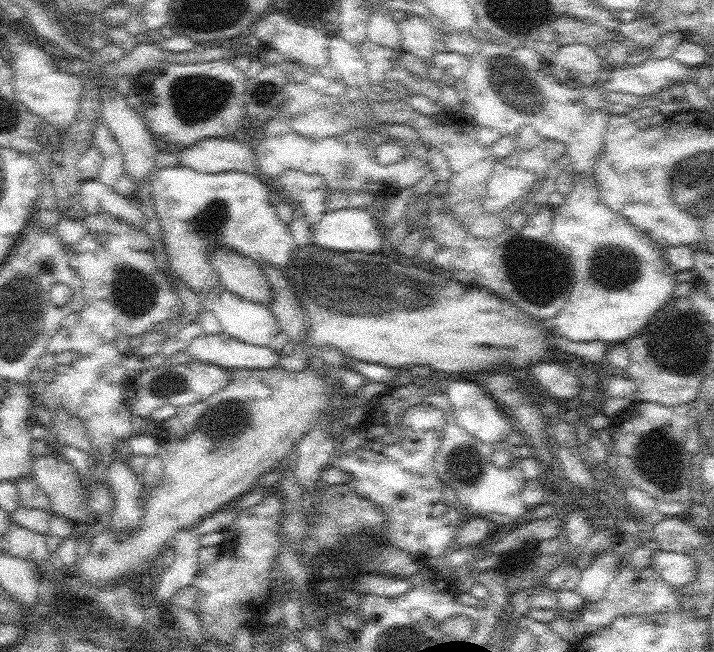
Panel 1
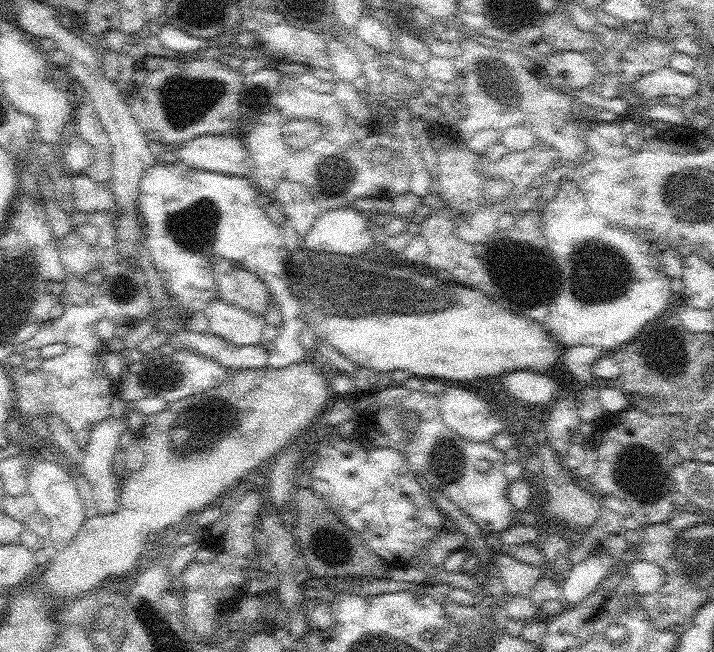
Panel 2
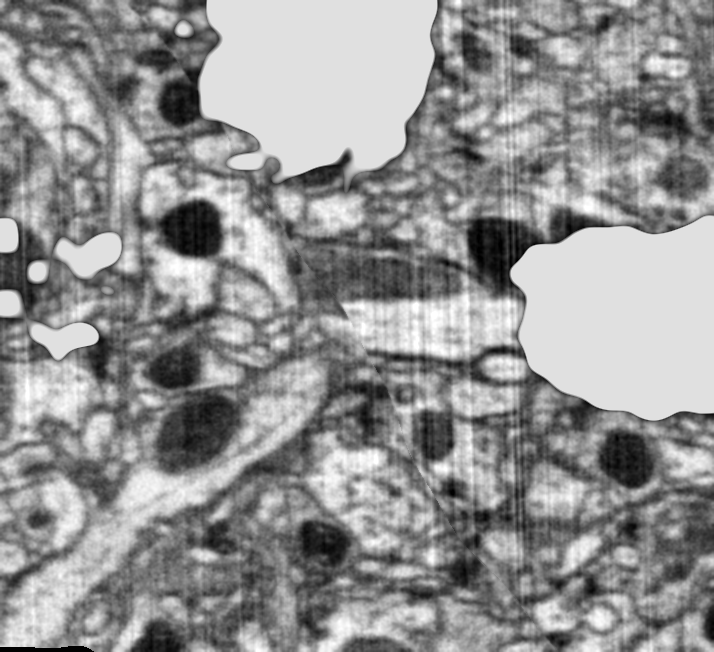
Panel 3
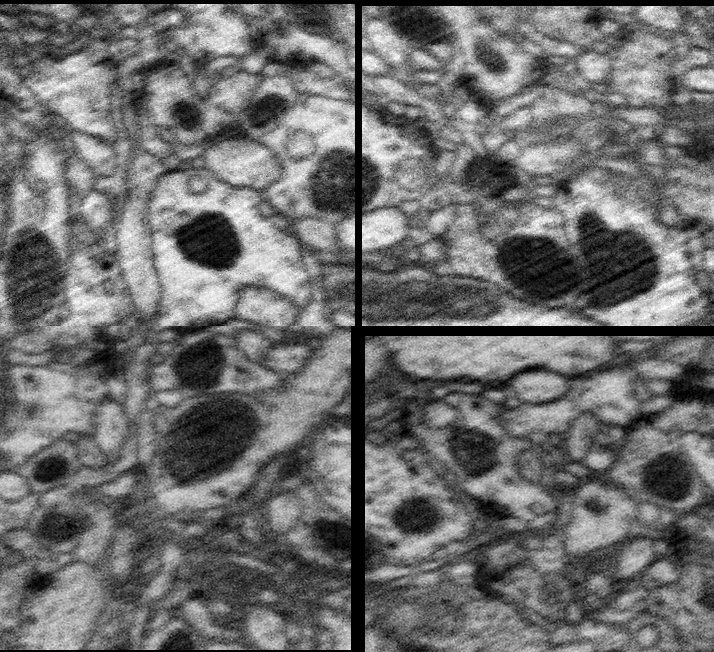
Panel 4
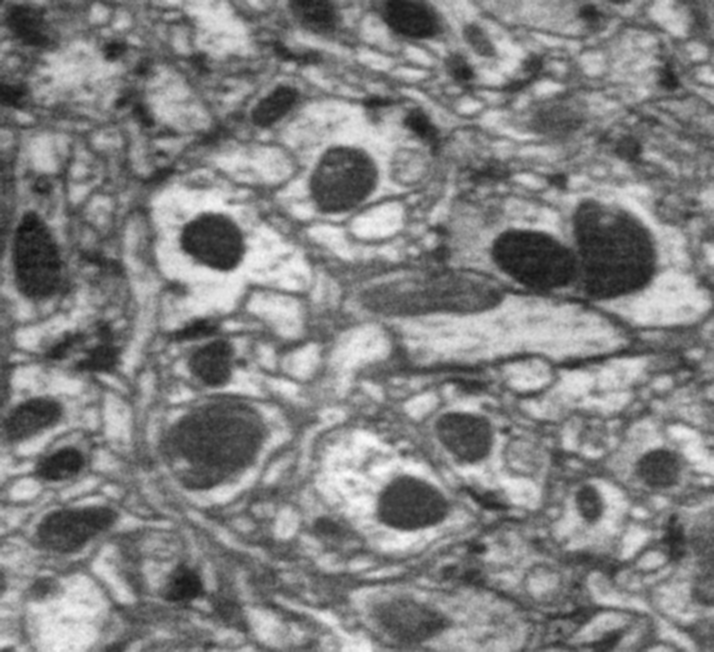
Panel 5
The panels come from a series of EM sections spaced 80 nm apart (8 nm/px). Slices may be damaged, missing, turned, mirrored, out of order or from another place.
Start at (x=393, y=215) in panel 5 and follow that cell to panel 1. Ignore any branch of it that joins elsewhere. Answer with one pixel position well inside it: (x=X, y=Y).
(x=353, y=230)

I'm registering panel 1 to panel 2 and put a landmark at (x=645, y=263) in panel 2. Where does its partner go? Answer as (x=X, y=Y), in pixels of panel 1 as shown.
(x=658, y=253)

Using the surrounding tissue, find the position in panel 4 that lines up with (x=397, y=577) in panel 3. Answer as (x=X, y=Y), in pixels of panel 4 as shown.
(x=431, y=584)

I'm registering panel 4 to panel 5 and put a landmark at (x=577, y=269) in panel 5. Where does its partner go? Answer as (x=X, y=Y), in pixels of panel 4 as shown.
(x=581, y=275)

